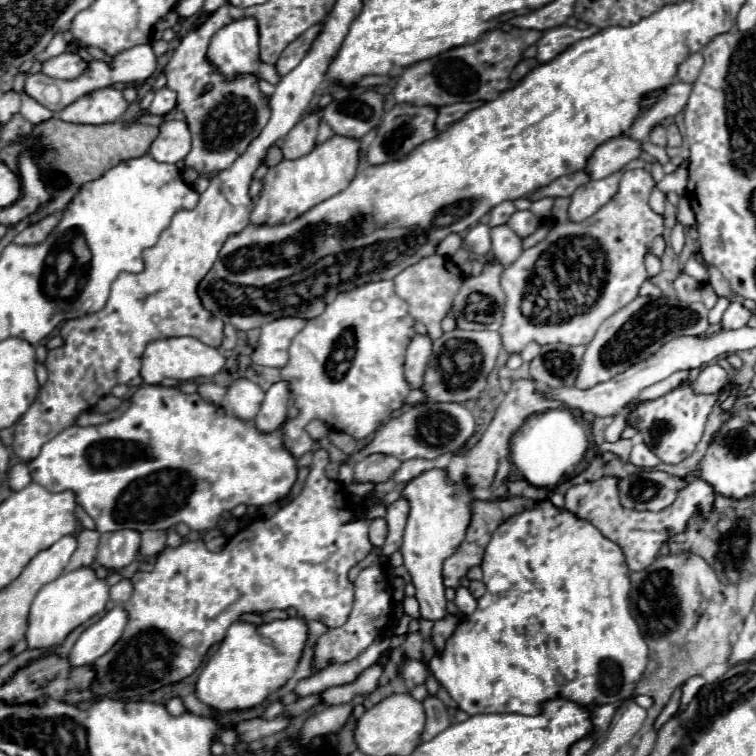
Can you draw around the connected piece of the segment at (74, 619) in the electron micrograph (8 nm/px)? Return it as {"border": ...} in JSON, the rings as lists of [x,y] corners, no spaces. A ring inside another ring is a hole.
{"border":[[[79,568],[73,572],[61,574],[57,580],[45,584],[35,596],[29,610],[29,626],[25,632],[27,648],[57,648],[63,640],[81,624],[91,620],[105,610],[109,600],[109,586],[105,580],[99,580],[91,568]]]}

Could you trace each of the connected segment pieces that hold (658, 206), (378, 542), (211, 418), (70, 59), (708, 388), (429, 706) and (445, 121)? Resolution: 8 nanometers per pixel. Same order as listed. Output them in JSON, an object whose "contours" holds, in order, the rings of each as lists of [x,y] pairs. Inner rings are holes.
{"contours":[[[[659,188],[653,190],[653,194],[651,194],[651,198],[649,198],[649,206],[651,206],[657,214],[663,214],[663,208],[665,208],[665,194],[663,194]]],[[[375,518],[369,526],[369,542],[375,548],[381,548],[385,542],[385,536],[387,536],[387,522],[383,518]]],[[[139,386],[135,394],[129,396],[129,408],[119,416],[113,418],[105,424],[97,426],[69,426],[61,434],[57,434],[51,442],[47,442],[41,450],[41,454],[29,462],[29,470],[33,474],[33,482],[41,484],[49,492],[63,492],[63,490],[73,490],[77,494],[77,502],[85,506],[85,512],[95,520],[97,532],[115,532],[121,528],[129,528],[135,532],[145,532],[145,530],[171,530],[177,524],[187,524],[195,532],[211,530],[217,526],[221,514],[225,510],[233,510],[239,504],[247,506],[265,506],[273,504],[281,498],[285,498],[297,478],[297,458],[293,458],[281,444],[281,430],[275,430],[271,434],[261,434],[255,428],[255,422],[245,422],[235,416],[229,416],[223,412],[223,408],[213,406],[205,402],[197,392],[195,394],[185,394],[179,388],[167,388],[167,386]]],[[[65,52],[57,58],[43,62],[43,74],[51,78],[61,78],[61,80],[77,78],[85,68],[87,68],[87,62],[75,52]]],[[[709,364],[701,370],[701,374],[697,376],[697,380],[693,380],[693,390],[699,392],[699,394],[711,394],[711,392],[717,392],[721,390],[723,386],[729,384],[729,378],[727,378],[727,370],[721,368],[719,364]]],[[[427,696],[423,700],[423,708],[427,714],[427,724],[421,734],[421,740],[425,742],[425,740],[433,740],[433,736],[437,736],[437,732],[443,732],[445,728],[449,728],[453,724],[453,720],[437,696]]],[[[461,102],[461,104],[451,104],[451,106],[441,106],[439,108],[439,118],[437,118],[437,130],[445,130],[453,126],[457,120],[461,120],[467,112],[473,108],[479,108],[483,102]]]]}

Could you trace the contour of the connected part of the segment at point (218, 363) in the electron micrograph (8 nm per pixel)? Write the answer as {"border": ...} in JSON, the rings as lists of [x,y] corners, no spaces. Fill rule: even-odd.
{"border":[[[163,338],[147,344],[143,352],[143,368],[141,378],[145,384],[159,384],[163,378],[175,380],[193,380],[193,378],[209,378],[215,376],[225,364],[225,356],[221,350],[199,342],[197,338]]]}

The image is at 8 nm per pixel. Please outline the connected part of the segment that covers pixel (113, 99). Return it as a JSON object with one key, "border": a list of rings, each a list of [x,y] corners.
{"border":[[[109,86],[85,94],[55,116],[73,124],[107,124],[117,122],[127,110],[127,106],[129,104],[125,102],[121,90]]]}

